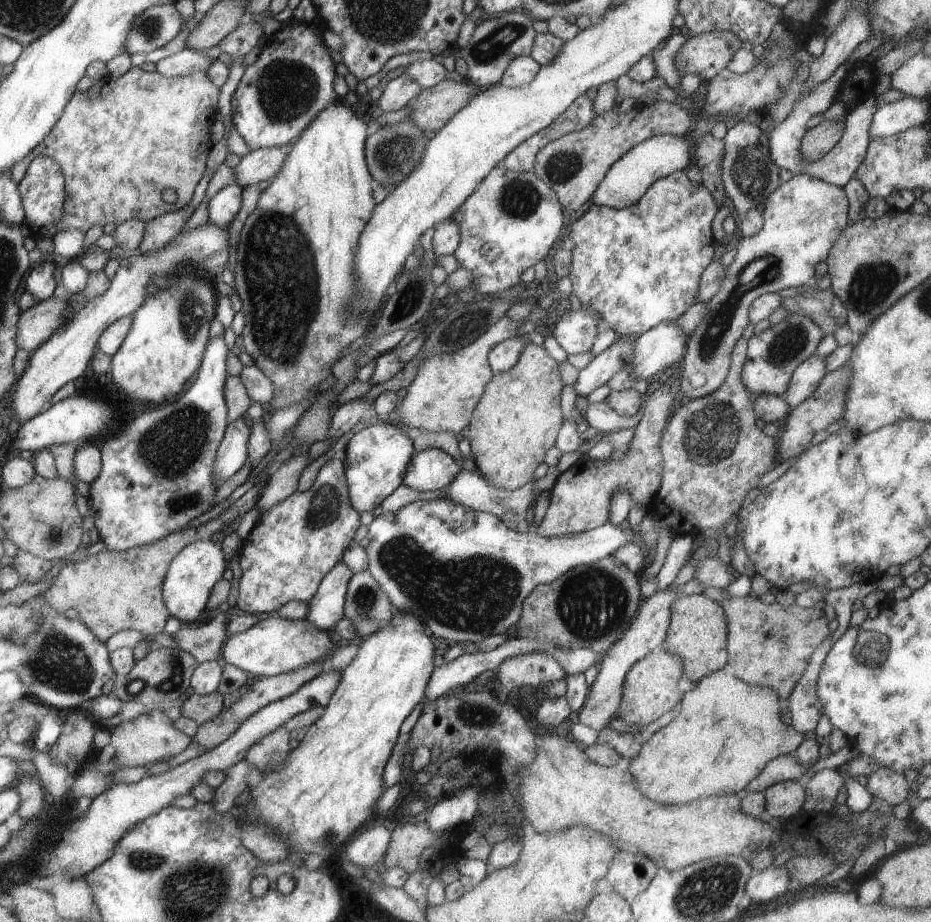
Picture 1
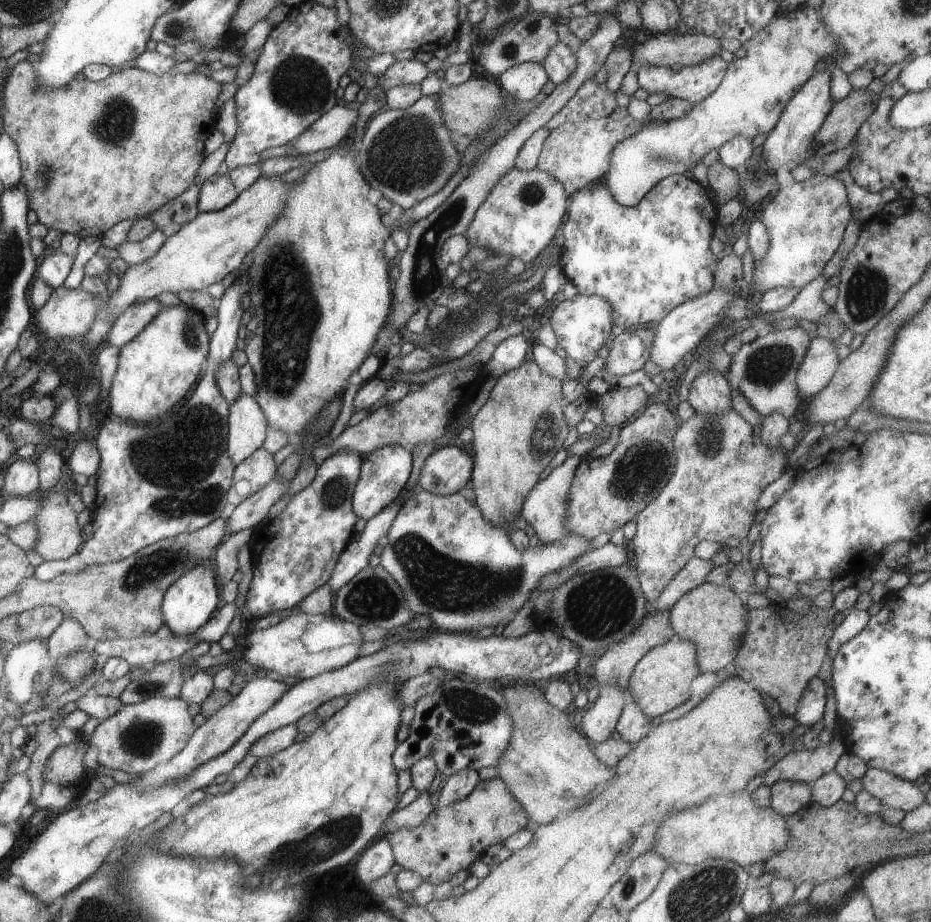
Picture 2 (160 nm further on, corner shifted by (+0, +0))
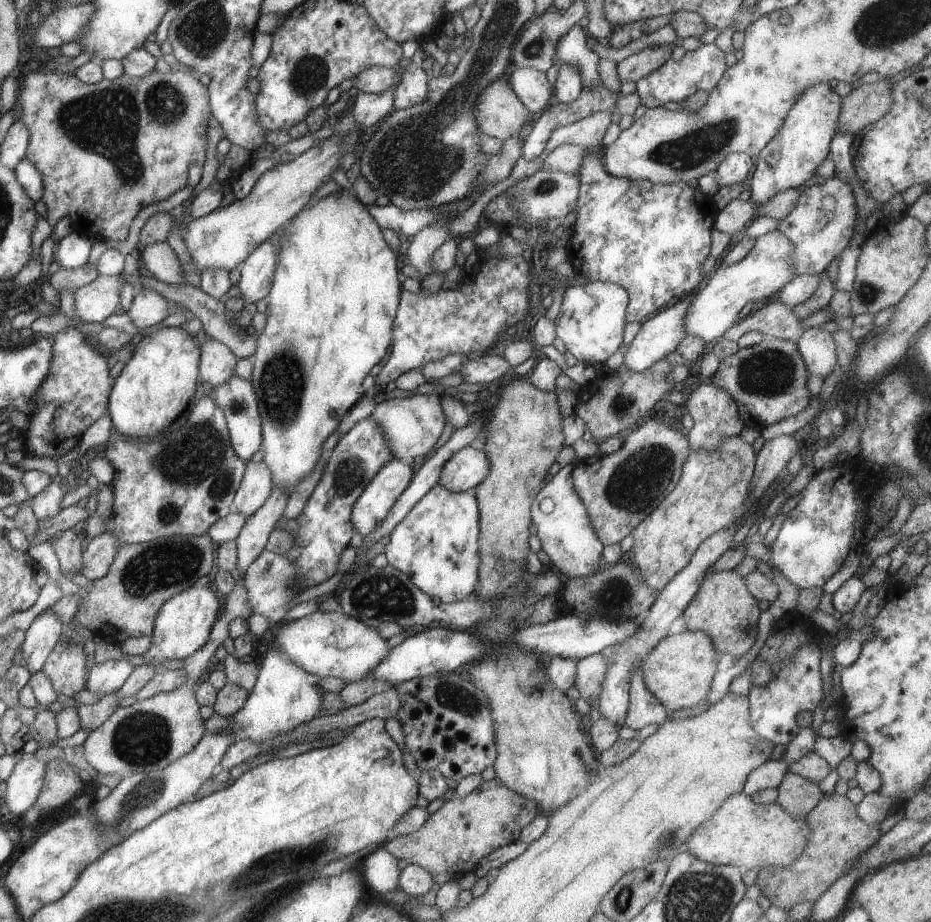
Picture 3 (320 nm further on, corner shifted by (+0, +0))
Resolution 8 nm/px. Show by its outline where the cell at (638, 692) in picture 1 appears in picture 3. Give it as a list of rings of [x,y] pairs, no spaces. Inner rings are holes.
[[[686,630],[677,635],[668,635],[656,645],[654,651],[641,662],[642,676],[647,689],[671,714],[674,710],[692,708],[707,700],[719,660],[720,654],[710,635]]]

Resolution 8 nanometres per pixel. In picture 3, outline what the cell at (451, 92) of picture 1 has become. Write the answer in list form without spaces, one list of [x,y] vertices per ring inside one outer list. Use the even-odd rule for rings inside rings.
[[[508,76],[497,78],[478,97],[475,119],[482,136],[505,141],[525,133],[533,114],[514,92]]]

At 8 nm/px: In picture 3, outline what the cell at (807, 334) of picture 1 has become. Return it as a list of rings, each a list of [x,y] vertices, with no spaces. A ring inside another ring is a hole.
[[[765,337],[756,346],[741,348],[732,356],[721,360],[710,382],[725,390],[737,403],[741,421],[745,426],[761,432],[770,424],[794,416],[808,406],[811,400],[806,385],[809,376],[809,370],[796,343]]]

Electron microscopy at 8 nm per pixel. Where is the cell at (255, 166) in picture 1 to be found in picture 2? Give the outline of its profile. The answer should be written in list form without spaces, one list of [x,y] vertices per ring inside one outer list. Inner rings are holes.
[[[334,105],[332,110],[325,112],[320,119],[310,128],[297,136],[294,142],[294,151],[290,156],[298,156],[301,153],[311,154],[318,150],[330,150],[335,145],[345,142],[346,134],[354,128],[358,122],[358,105],[340,106]]]

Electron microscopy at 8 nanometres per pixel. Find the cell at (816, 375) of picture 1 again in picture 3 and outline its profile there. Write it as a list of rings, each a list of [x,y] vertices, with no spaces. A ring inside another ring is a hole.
[[[821,326],[807,329],[795,342],[809,374],[826,378],[837,363],[836,343],[833,334]]]

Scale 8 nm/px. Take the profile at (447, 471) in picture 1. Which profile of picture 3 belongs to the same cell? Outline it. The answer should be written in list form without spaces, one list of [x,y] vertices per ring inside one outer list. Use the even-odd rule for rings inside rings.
[[[464,447],[443,464],[439,483],[455,493],[472,492],[489,471],[490,461],[484,450]]]

